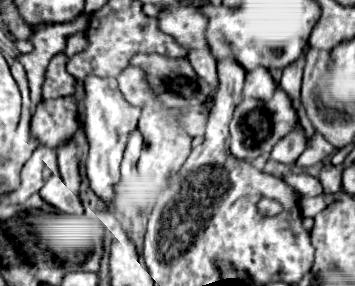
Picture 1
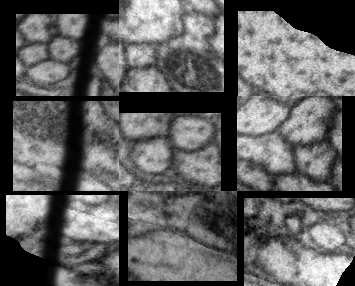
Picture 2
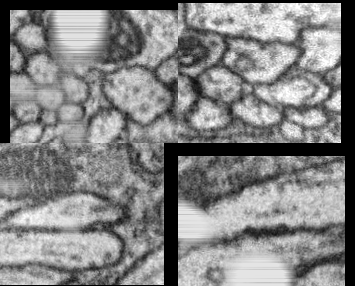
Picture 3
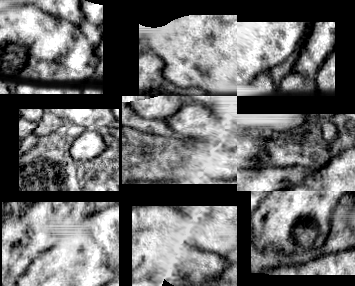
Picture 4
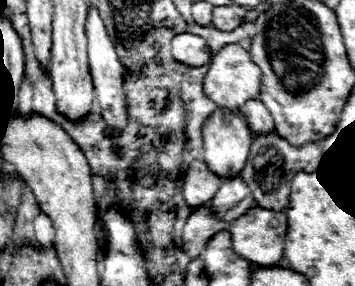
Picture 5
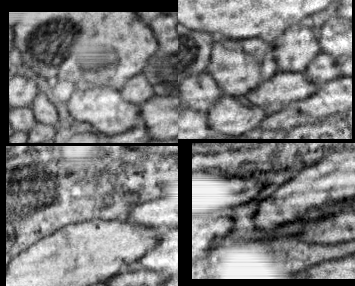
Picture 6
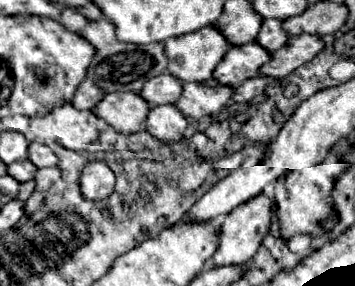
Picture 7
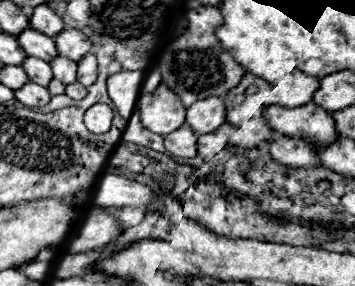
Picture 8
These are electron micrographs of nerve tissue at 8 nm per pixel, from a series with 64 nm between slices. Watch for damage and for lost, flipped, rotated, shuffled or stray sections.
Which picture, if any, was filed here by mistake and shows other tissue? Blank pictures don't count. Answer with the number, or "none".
1

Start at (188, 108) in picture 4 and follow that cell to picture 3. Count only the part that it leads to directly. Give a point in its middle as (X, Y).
(207, 115)

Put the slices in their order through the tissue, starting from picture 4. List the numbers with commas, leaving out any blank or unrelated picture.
4, 7, 6, 8, 2, 5, 3

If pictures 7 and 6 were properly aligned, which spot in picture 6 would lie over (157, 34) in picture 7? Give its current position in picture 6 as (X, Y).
(202, 26)

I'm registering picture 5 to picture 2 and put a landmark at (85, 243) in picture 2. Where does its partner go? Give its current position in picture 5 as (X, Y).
(52, 111)

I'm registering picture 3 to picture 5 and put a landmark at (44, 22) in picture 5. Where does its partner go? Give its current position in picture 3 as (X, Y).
(51, 277)

